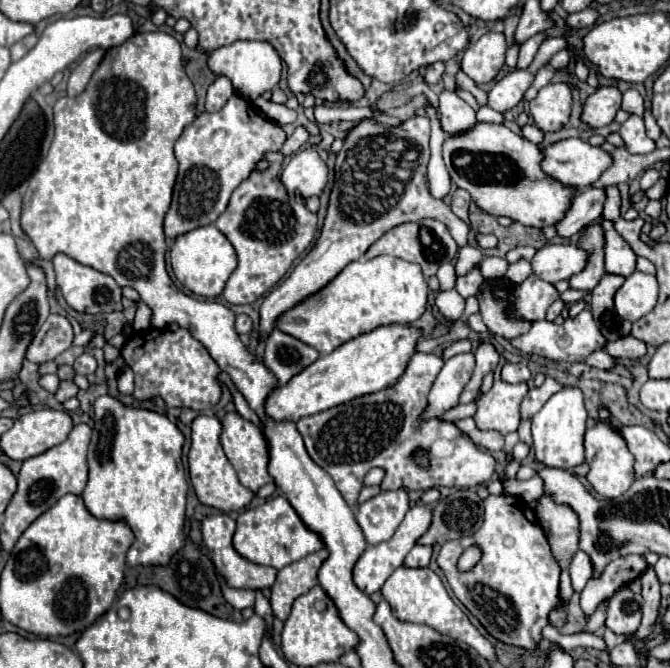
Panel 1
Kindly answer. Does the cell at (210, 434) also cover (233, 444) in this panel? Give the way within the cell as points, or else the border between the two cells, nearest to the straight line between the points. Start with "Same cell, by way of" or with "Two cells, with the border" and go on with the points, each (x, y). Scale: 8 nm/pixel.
Two cells, with the border (221, 418), (223, 432), (220, 436), (220, 442), (222, 443), (222, 448), (230, 464), (236, 470), (240, 484), (256, 493)

